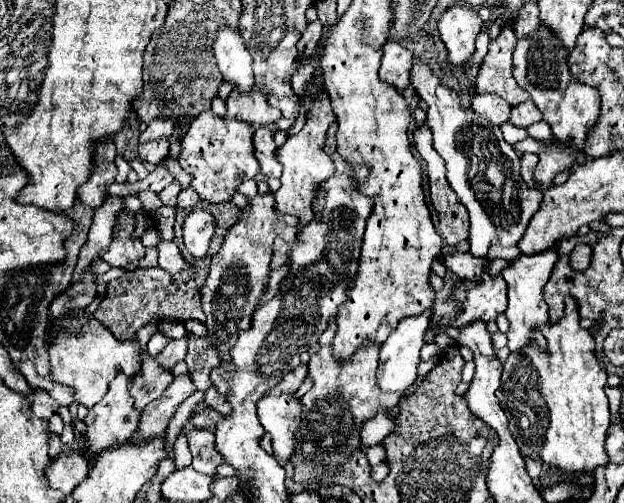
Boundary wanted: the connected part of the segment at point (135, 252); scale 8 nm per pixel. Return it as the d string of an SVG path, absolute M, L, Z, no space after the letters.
M121 213L115 227L115 237L109 249L101 253L101 259L107 261L111 267L123 267L127 271L137 269L137 261L145 255L145 247L139 239L131 239L135 217L133 213Z

